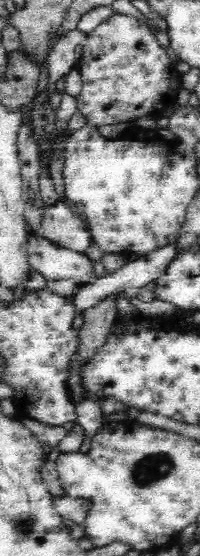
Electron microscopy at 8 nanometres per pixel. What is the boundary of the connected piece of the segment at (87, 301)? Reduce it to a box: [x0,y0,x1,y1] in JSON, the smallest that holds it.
[72,240,182,314]

